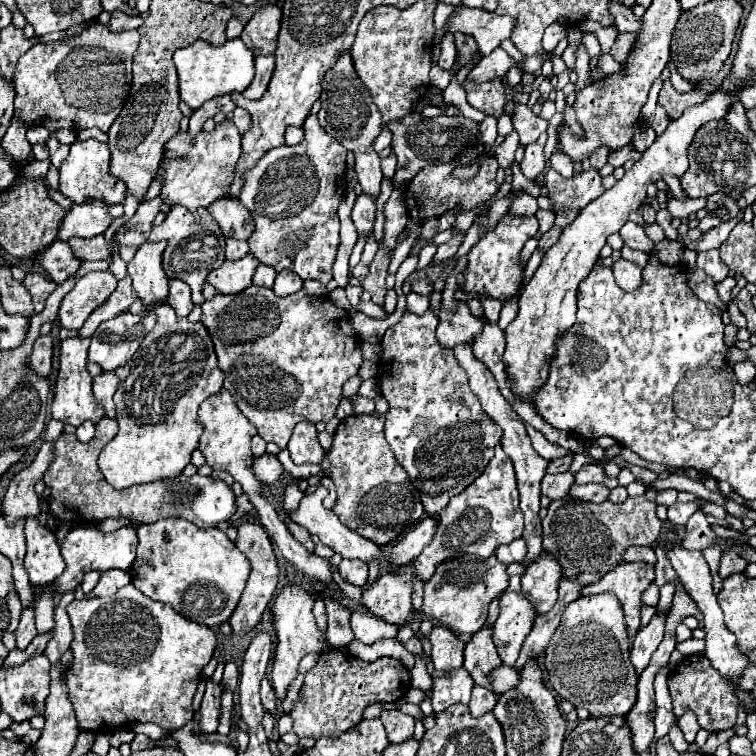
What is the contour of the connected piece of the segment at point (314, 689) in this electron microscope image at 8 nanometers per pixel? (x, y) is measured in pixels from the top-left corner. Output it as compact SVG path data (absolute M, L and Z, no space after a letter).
M324 650L316 666L306 674L302 684L302 696L306 702L296 702L290 716L294 718L294 732L302 736L336 738L362 722L362 714L370 704L396 702L410 688L410 672L396 658L378 658L376 662L364 662L354 658L346 650Z

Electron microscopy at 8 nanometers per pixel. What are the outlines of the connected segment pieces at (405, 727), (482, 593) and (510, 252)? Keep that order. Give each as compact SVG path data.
M398 708L382 712L380 720L386 728L390 744L402 744L402 742L410 740L414 734L414 720L406 714L402 714Z
M458 556L438 566L436 574L430 578L430 582L424 584L424 604L422 612L428 616L434 624L442 624L450 628L456 634L478 632L486 618L488 618L488 606L490 602L502 594L508 588L508 572L502 562L498 562L496 556L490 556L486 560L478 556Z
M506 212L494 230L484 232L482 238L470 248L468 252L468 266L464 270L464 282L460 284L460 290L466 294L482 294L486 298L498 298L500 302L510 300L516 296L516 292L522 288L524 268L526 264L520 262L520 252L526 244L526 240L534 238L538 232L538 220L528 216L512 216Z

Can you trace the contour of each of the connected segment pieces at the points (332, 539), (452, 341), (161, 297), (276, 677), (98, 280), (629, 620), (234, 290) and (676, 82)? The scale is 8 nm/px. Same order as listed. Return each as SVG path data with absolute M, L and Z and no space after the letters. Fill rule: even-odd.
M318 486L318 490L316 490L314 494L304 494L304 498L302 498L300 504L298 504L298 508L288 514L290 520L296 522L298 526L304 526L310 534L316 534L316 536L320 538L320 542L324 542L326 546L334 548L334 552L342 554L344 558L360 558L360 560L364 560L364 562L370 562L372 558L378 558L378 560L380 560L380 558L382 558L380 546L376 546L376 544L370 542L368 538L362 538L362 536L358 536L356 532L352 532L348 526L344 526L344 524L338 520L338 516L336 516L332 510L326 510L326 508L322 506L322 500L324 500L326 494L328 494L328 490L322 488L322 486Z
M458 302L456 314L450 314L444 308L440 308L438 318L440 318L440 324L436 330L436 338L442 348L456 348L458 344L472 344L484 326L480 320L476 320L470 314L466 302Z
M144 242L134 260L128 264L128 274L134 282L134 290L144 306L164 304L168 298L168 278L164 276L160 256L164 242Z
M288 584L282 588L282 592L276 596L272 604L272 616L274 616L274 630L276 630L276 654L274 654L274 666L272 666L272 688L278 696L278 700L284 700L288 684L298 674L298 662L308 652L322 652L326 646L324 634L318 630L314 616L312 616L312 602L314 598L300 586L300 584Z
M90 272L78 278L76 286L64 296L60 304L60 322L64 328L80 330L86 318L102 306L116 290L118 280L110 272Z
M622 562L610 570L604 578L584 588L582 594L590 592L614 592L622 602L628 634L634 636L640 626L640 608L642 592L654 582L654 566L644 562Z
M252 254L234 262L226 260L218 270L206 276L206 282L210 282L220 294L238 294L252 284L256 266L258 266L258 260Z
M669 61L667 63L667 67L671 72L670 81L678 92L684 93L694 88L695 85L682 77L682 75L677 71L672 61Z

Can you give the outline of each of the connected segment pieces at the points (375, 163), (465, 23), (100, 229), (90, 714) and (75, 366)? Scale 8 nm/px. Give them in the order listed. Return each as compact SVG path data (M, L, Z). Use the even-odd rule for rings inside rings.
M342 52L338 56L336 64L330 70L326 70L324 80L322 80L320 102L322 102L322 108L318 112L320 126L354 154L354 160L356 160L354 170L358 174L358 182L364 192L368 192L376 198L380 194L382 170L380 170L380 156L376 154L372 144L382 130L382 116L380 116L378 106L372 102L368 88L356 76L350 52Z
M454 8L448 20L448 32L470 34L482 54L490 54L506 38L510 38L516 20L512 16L500 16L496 12L486 12L478 8Z
M74 204L72 210L66 214L66 220L62 220L60 240L66 242L70 236L94 238L98 234L104 234L112 220L114 218L110 216L108 208L104 208L104 204Z
M128 584L110 598L72 600L68 616L74 630L74 664L66 672L70 700L76 710L78 728L118 728L134 722L154 722L164 730L182 728L192 720L192 696L200 682L200 670L210 662L216 648L216 634L204 624L182 618L170 606L144 596Z
M78 336L66 338L60 344L60 374L56 380L56 394L54 394L54 402L52 402L52 418L60 420L64 424L80 426L86 420L98 424L106 416L104 406L100 402L96 402L92 396L92 376L86 370L88 346L90 346L90 338L78 338Z

